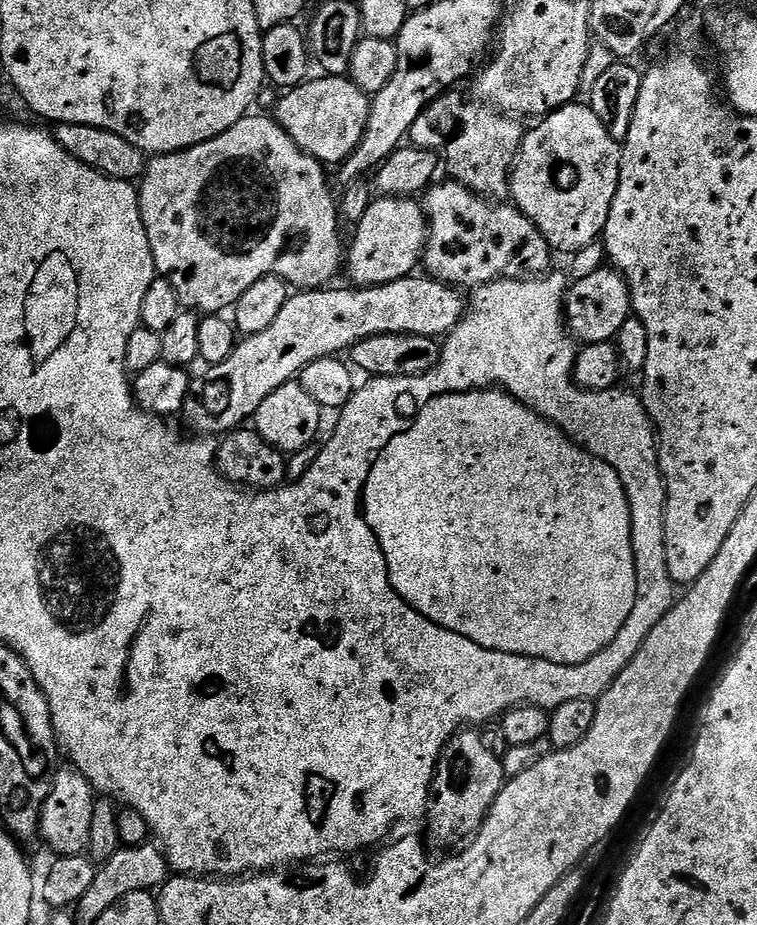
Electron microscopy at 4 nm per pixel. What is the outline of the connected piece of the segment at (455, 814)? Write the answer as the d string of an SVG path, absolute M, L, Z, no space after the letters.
M479 731L457 732L444 747L440 761L436 763L432 787L428 790L427 839L432 839L440 848L448 848L451 844L463 845L475 836L506 783L503 762L496 757L495 750L476 732Z

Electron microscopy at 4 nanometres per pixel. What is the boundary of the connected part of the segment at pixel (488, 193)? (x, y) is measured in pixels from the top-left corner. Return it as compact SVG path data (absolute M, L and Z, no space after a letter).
M491 106L469 107L465 111L460 127L448 147L443 149L442 160L448 164L447 175L465 184L472 192L489 198L504 198L510 192L510 173L520 144L524 140L525 125L519 119L505 114Z

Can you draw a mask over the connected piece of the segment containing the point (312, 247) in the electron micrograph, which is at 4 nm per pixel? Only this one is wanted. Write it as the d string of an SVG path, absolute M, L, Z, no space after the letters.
M249 114L242 117L230 130L218 134L218 138L210 138L210 142L202 142L185 152L169 152L157 155L148 164L144 172L144 181L139 181L140 213L146 226L146 234L150 238L150 250L154 254L157 273L174 286L181 305L188 310L199 310L204 314L220 314L231 309L264 276L277 276L296 290L320 290L331 285L336 271L341 271L346 260L346 244L340 241L340 228L342 221L338 211L338 200L332 197L332 188L328 185L328 176L325 165L311 156L309 152L299 148L286 134L286 130L271 115L255 116Z

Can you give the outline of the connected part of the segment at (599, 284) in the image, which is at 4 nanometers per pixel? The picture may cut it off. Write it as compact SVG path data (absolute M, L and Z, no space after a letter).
M611 266L590 274L590 278L575 281L564 297L564 311L569 332L581 345L615 341L622 322L633 315L632 295L623 276Z

